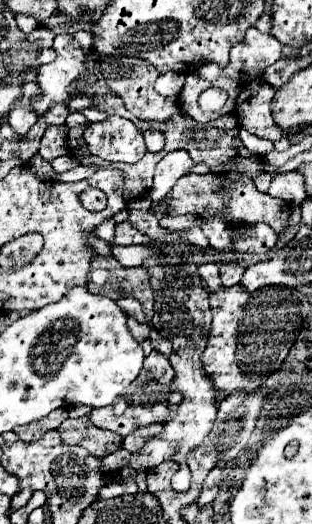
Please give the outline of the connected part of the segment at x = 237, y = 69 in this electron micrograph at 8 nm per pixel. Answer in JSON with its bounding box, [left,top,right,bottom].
[196,27,280,81]

